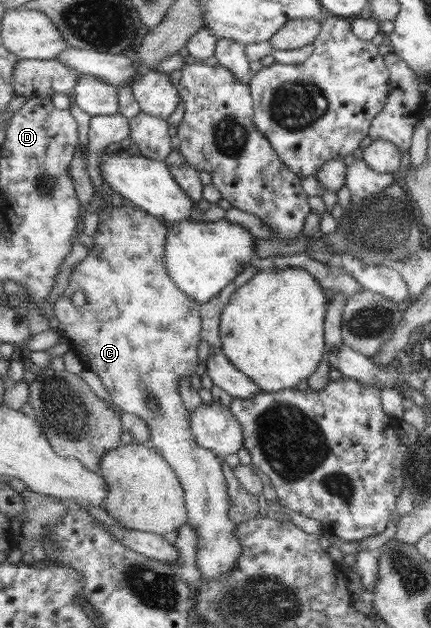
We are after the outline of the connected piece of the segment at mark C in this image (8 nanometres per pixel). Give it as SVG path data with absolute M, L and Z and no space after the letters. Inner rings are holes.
M115 196L104 198L110 202L120 201L121 205L112 207L108 204L109 207L100 214L99 226L93 235L94 246L89 250L89 255L76 266L74 273L72 273L69 279L67 288L63 290L62 296L59 297L53 305L55 316L60 321L57 330L64 337L76 356L78 356L84 368L97 372L100 375L104 386L109 390L113 401L119 406L120 410L141 416L142 420L145 420L146 424L149 424L152 446L163 452L163 457L168 461L168 464L172 466L172 469L174 469L174 473L177 474L178 481L181 482L182 489L184 489L185 511L188 513L186 524L192 525L192 530L194 530L194 534L196 534L196 547L194 547L194 550L196 550L197 560L195 560L195 562L197 567L201 570L202 580L209 581L210 579L221 579L235 567L235 562L240 558L240 543L238 543L236 533L234 533L234 530L236 530L236 522L230 520L230 499L228 499L228 493L226 493L226 481L224 481L224 475L222 475L222 469L220 469L220 461L217 459L215 453L210 449L202 448L201 445L194 440L193 433L190 432L189 429L189 412L185 409L185 406L182 406L182 399L177 391L178 381L182 377L188 378L188 376L193 374L194 370L196 370L196 346L198 346L201 337L199 304L197 301L186 296L185 293L174 284L173 278L170 277L170 273L168 273L165 254L170 224L163 217L156 217L153 213L146 212L146 209L140 208L137 204L134 204L131 200L126 198ZM74 292L82 292L85 295L86 302L83 305L76 306L76 304L72 302L72 294L74 294Z

